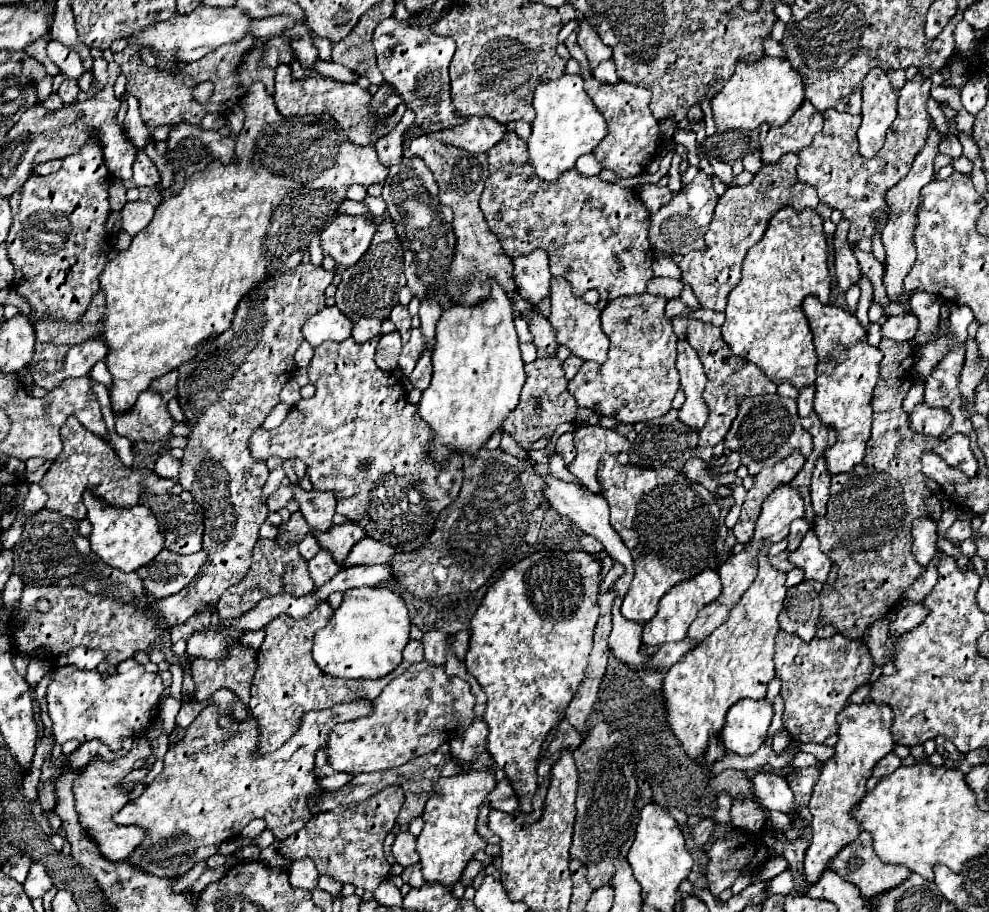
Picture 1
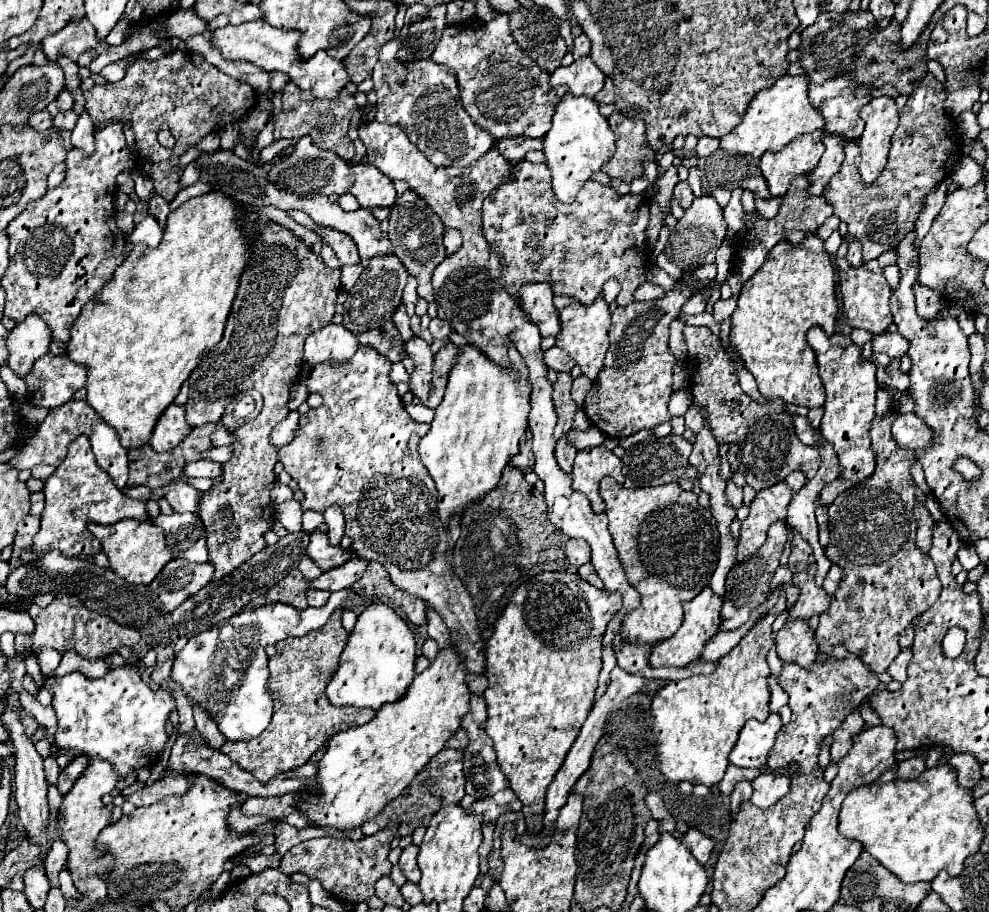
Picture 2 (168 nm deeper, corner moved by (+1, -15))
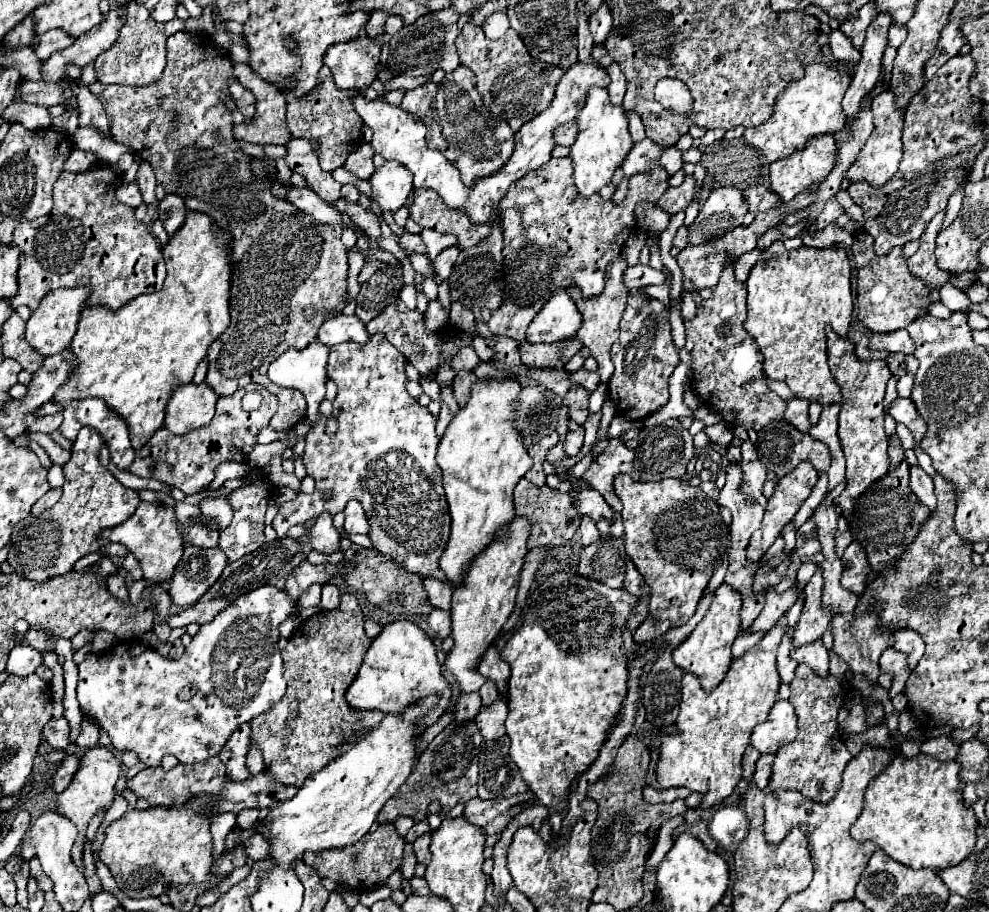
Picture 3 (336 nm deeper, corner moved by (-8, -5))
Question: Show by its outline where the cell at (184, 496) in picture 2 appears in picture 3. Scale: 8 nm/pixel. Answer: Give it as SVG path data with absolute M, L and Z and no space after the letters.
M206 495L206 497L202 497L198 507L200 507L202 515L216 519L220 529L228 527L232 521L232 507L228 505L228 497L224 497L224 495Z

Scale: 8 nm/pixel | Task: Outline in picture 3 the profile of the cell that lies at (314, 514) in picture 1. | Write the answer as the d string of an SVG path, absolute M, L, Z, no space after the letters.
M350 501L344 509L344 531L346 535L354 535L354 533L368 533L368 521L366 521L366 515L360 507L358 501Z

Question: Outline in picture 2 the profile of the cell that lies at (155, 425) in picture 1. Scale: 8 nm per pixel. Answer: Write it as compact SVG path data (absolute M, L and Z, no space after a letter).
M173 403L159 417L151 437L151 447L155 447L155 451L171 451L191 433L191 429L193 427L185 419L185 405Z

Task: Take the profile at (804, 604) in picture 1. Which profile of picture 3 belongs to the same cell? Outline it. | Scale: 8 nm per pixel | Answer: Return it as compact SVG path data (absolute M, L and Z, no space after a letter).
M822 639L818 641L812 641L804 647L798 647L798 649L792 649L790 651L790 657L798 663L806 663L814 669L814 673L818 673L820 677L826 677L828 673L828 649L824 647Z

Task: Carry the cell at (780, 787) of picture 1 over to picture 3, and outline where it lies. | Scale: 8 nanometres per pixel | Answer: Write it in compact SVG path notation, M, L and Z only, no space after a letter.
M762 755L756 763L756 773L752 777L752 781L760 787L760 789L766 789L768 783L770 783L770 775L772 775L772 761L774 761L774 755Z

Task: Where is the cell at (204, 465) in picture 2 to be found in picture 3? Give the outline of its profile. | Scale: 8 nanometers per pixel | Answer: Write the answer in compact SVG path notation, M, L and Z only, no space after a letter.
M226 459L226 461L218 463L218 467L216 467L216 477L212 481L212 487L220 487L228 479L242 479L242 477L246 477L246 463Z

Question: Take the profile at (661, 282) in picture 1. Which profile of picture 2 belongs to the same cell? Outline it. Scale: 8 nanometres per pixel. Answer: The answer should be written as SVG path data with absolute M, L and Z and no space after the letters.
M647 281L633 295L635 295L635 301L655 301L655 299L661 299L661 295L665 295L665 291L663 291L663 287Z

